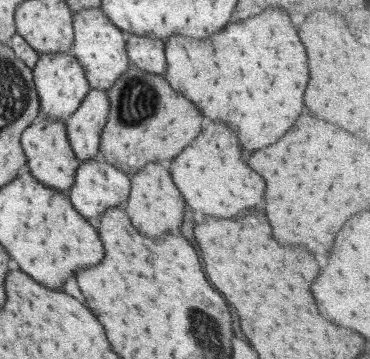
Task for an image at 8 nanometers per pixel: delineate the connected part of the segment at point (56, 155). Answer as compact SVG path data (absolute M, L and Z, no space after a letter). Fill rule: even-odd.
M40 110L33 124L23 132L21 146L25 152L27 166L31 174L45 186L51 186L56 190L70 190L75 180L75 175L80 161L71 148L66 126L62 120L51 120Z

